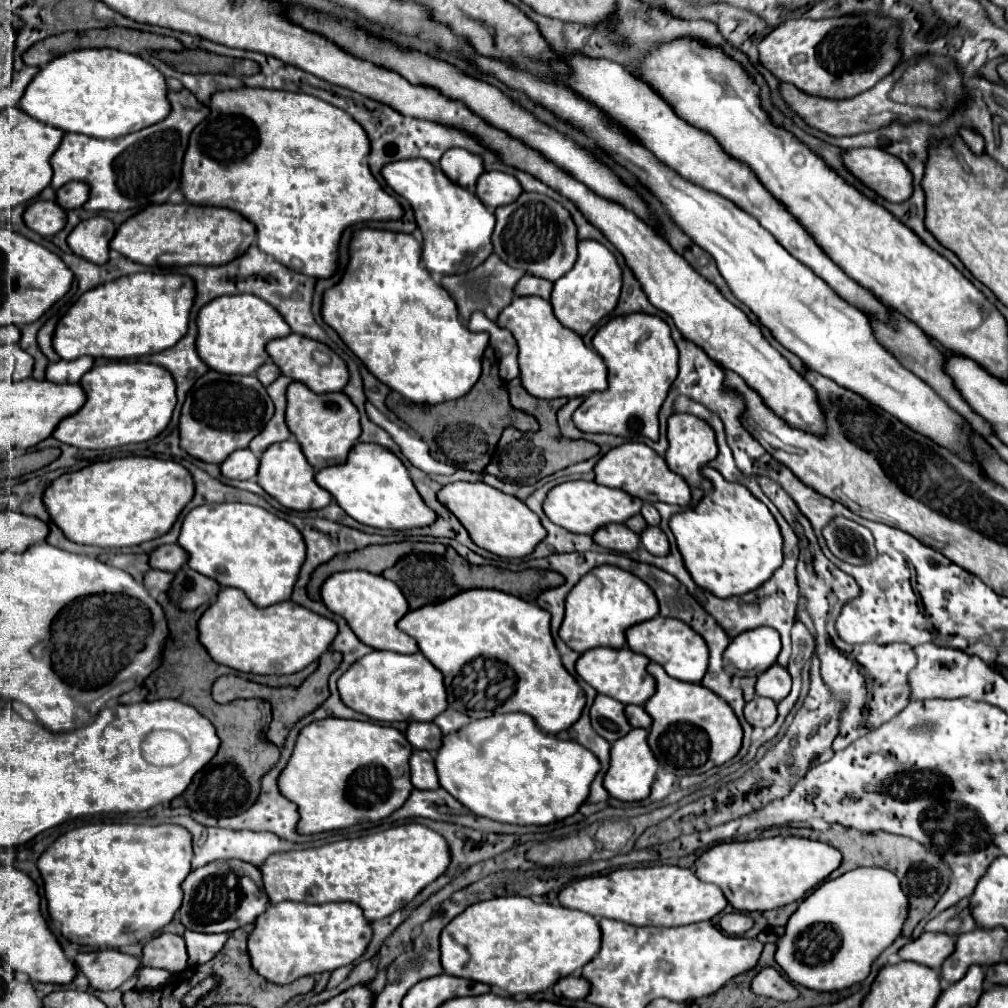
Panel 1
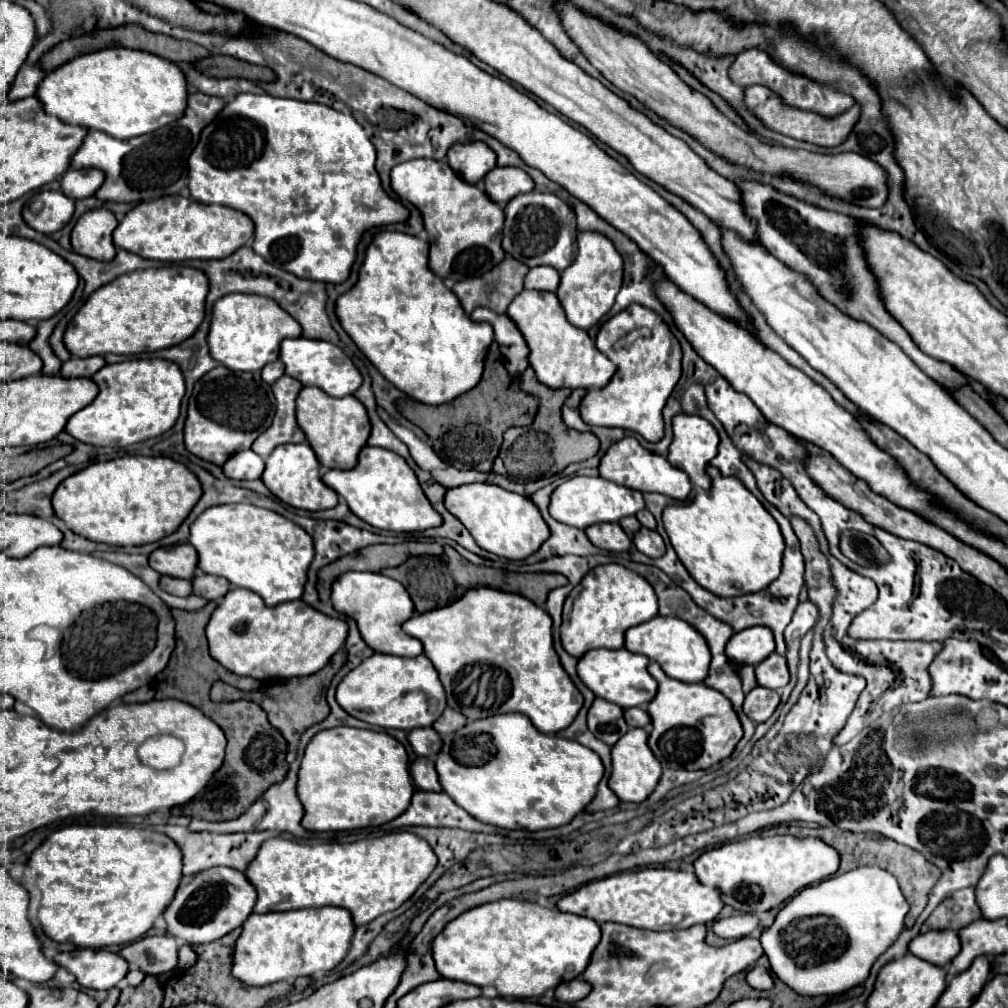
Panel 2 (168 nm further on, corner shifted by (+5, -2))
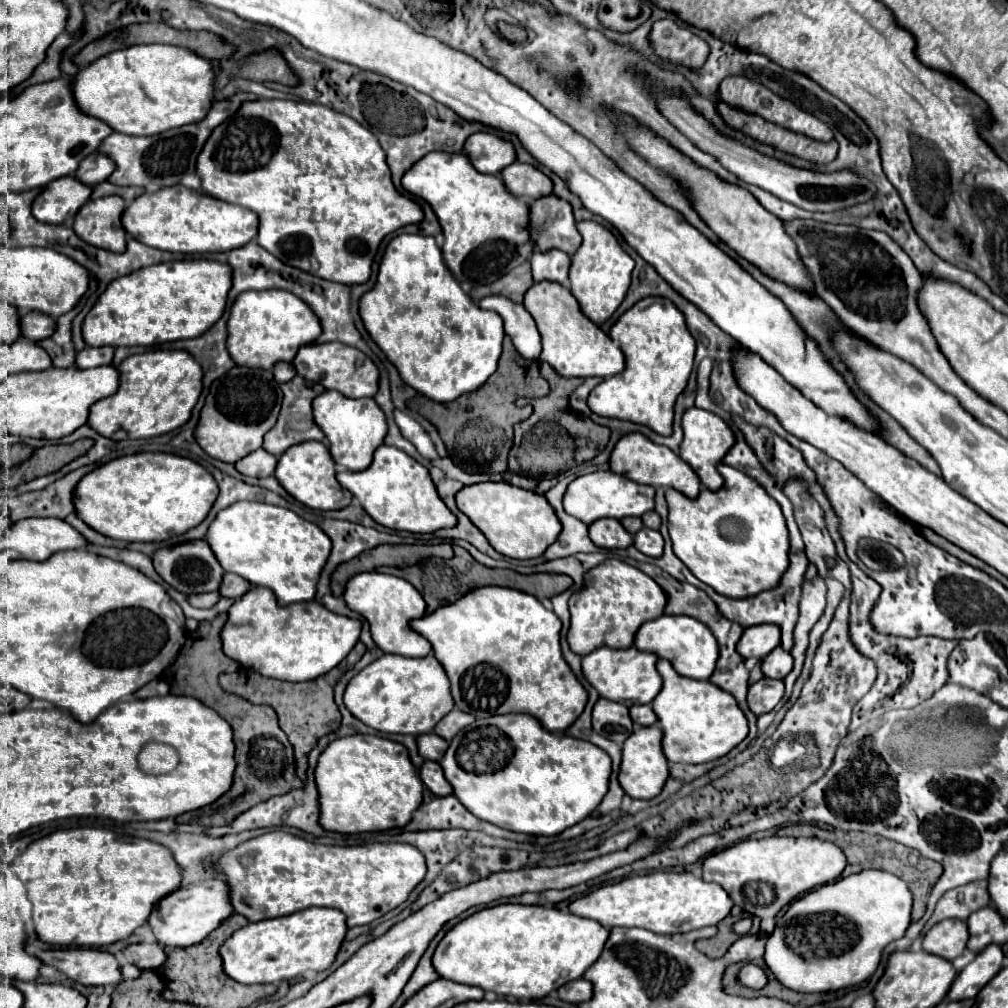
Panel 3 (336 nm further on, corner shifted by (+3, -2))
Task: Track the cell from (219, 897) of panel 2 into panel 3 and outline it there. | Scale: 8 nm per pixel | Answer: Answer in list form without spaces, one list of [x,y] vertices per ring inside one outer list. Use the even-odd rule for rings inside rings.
[[[207,879],[199,883],[191,883],[187,887],[181,887],[173,891],[171,895],[163,897],[155,911],[151,911],[151,917],[147,919],[155,939],[159,945],[171,945],[171,947],[189,947],[201,943],[213,929],[221,925],[223,919],[227,919],[233,913],[229,903],[229,889],[219,879]]]

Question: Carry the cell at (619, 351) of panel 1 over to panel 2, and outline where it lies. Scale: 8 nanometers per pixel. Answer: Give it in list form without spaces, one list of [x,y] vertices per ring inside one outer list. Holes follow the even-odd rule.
[[[631,305],[629,309],[623,309],[603,323],[597,333],[595,347],[617,365],[617,371],[605,387],[587,391],[579,405],[581,419],[591,427],[597,425],[629,429],[639,433],[643,439],[657,443],[663,437],[663,405],[681,377],[681,347],[675,335],[657,313],[641,305]],[[637,327],[649,327],[653,331],[653,337],[635,341],[631,347],[623,349],[623,353],[613,351],[613,343]]]

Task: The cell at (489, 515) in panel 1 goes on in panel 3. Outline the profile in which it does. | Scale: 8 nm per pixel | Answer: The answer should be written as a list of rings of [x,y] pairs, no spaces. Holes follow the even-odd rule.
[[[505,481],[499,483],[475,483],[457,493],[457,507],[477,525],[491,545],[511,559],[535,559],[541,557],[561,533],[561,521],[549,501],[529,489],[513,487]]]

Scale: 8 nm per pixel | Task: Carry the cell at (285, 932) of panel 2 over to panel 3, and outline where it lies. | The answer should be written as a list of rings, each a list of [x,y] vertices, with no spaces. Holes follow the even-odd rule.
[[[311,907],[293,915],[257,921],[235,931],[219,949],[225,973],[243,983],[279,983],[305,971],[323,971],[333,961],[345,939],[345,915],[337,909]]]

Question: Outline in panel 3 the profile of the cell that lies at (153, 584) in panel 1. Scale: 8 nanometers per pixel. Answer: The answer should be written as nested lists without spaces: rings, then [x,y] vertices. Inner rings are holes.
[[[201,593],[201,595],[191,595],[189,603],[193,607],[199,607],[199,609],[211,609],[217,605],[219,599],[221,599],[219,593]]]

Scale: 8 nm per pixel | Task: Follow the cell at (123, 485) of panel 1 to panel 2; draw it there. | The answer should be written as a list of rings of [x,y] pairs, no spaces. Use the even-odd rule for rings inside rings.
[[[129,455],[73,473],[53,493],[55,515],[77,535],[115,547],[143,545],[171,535],[201,497],[197,477],[169,457]]]

